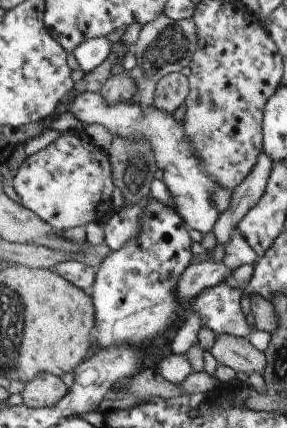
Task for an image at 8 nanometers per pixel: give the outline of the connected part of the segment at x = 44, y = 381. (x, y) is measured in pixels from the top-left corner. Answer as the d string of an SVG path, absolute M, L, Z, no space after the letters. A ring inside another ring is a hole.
M41 373L25 385L22 395L31 409L54 408L67 394L69 386L63 378L52 373Z

